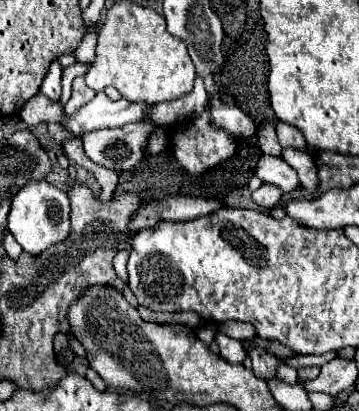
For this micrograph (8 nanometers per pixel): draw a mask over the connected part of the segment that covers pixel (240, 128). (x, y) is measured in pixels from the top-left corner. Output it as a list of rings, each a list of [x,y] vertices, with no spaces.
[[[212,75],[206,76],[204,79],[204,85],[210,93],[210,119],[212,119],[212,125],[218,127],[218,129],[224,129],[226,133],[230,133],[234,139],[248,138],[256,133],[256,127],[252,123],[252,119],[238,107],[232,107],[232,105],[226,105],[222,101],[222,93],[220,89],[216,87]]]

